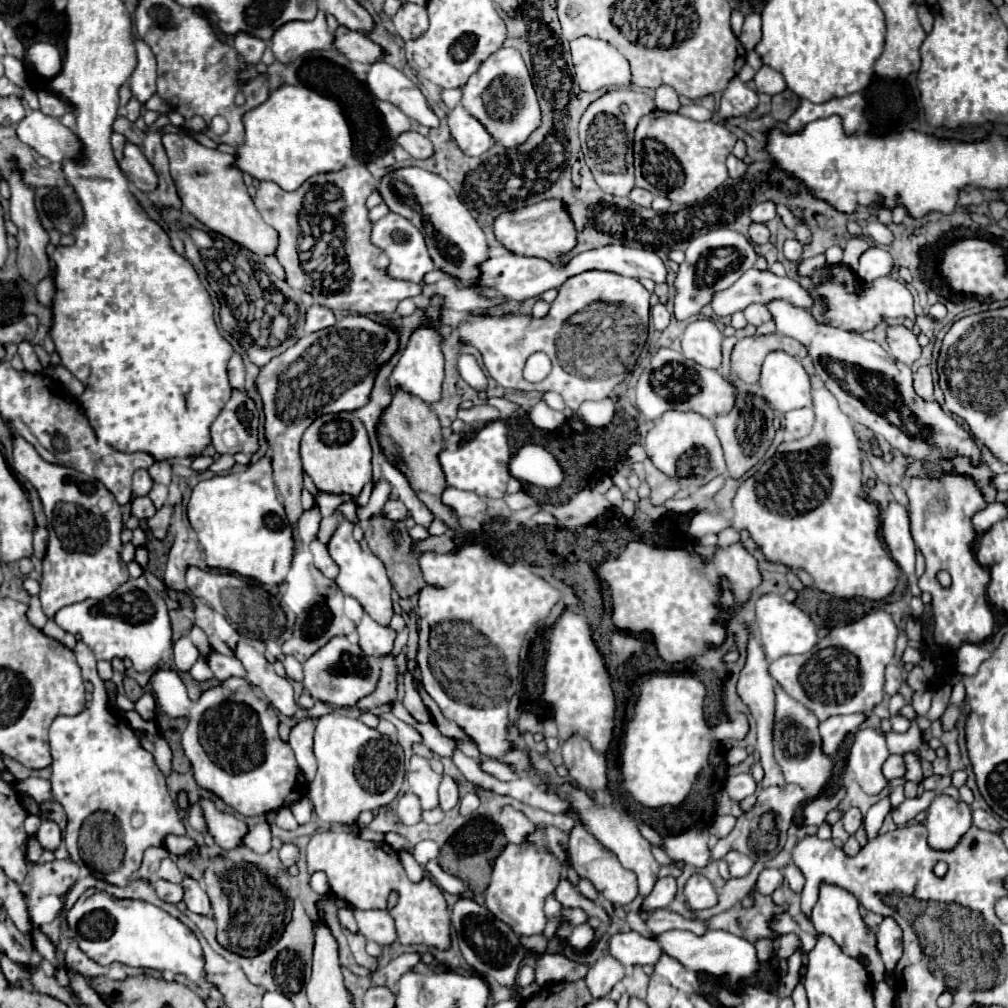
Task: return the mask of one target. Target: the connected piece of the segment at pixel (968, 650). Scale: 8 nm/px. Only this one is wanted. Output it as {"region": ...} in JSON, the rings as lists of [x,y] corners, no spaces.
{"region":[[[962,644],[956,650],[956,664],[958,664],[958,672],[963,675],[974,675],[978,672],[978,666],[982,664],[982,660],[986,660],[990,656],[990,652],[986,652],[982,645],[978,644]]]}

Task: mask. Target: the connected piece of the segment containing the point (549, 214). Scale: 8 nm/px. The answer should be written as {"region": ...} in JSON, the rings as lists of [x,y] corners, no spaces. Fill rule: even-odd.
{"region":[[[548,198],[542,202],[536,202],[532,206],[522,206],[516,210],[506,210],[494,218],[492,224],[496,240],[506,246],[510,252],[518,256],[534,256],[544,258],[550,264],[560,264],[562,256],[568,254],[576,244],[576,226],[572,222],[572,216],[568,212],[566,202],[560,198]],[[532,234],[538,234],[538,244],[532,240]]]}

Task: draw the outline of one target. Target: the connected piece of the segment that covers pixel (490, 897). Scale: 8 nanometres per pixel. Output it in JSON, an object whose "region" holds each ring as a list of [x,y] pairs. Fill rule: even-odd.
{"region":[[[536,832],[530,844],[508,844],[494,862],[492,882],[484,892],[484,904],[498,920],[504,920],[518,936],[540,934],[546,926],[544,898],[548,894],[554,894],[556,880],[560,878],[562,870],[564,868],[560,860],[548,850],[542,832]]]}

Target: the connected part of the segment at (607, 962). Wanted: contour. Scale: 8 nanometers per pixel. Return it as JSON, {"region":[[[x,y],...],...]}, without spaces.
{"region":[[[604,954],[604,958],[600,958],[592,966],[592,972],[588,972],[586,984],[588,984],[592,998],[604,998],[614,988],[614,984],[620,982],[622,978],[624,978],[624,966],[616,964],[612,956]]]}

